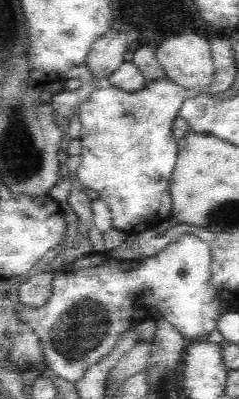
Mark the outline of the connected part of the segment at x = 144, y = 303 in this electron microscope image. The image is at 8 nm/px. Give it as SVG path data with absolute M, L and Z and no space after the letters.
M182 233L153 257L115 259L107 255L105 252L88 254L73 261L73 264L57 267L53 271L53 289L46 305L29 308L19 303L17 307L21 321L29 324L39 336L45 360L51 370L69 383L79 381L89 367L99 363L115 349L119 339L129 329L146 319L159 316L178 329L186 339L197 341L209 336L209 333L216 329L218 319L223 313L222 300L214 293L214 287L210 284L210 249L200 237Z

